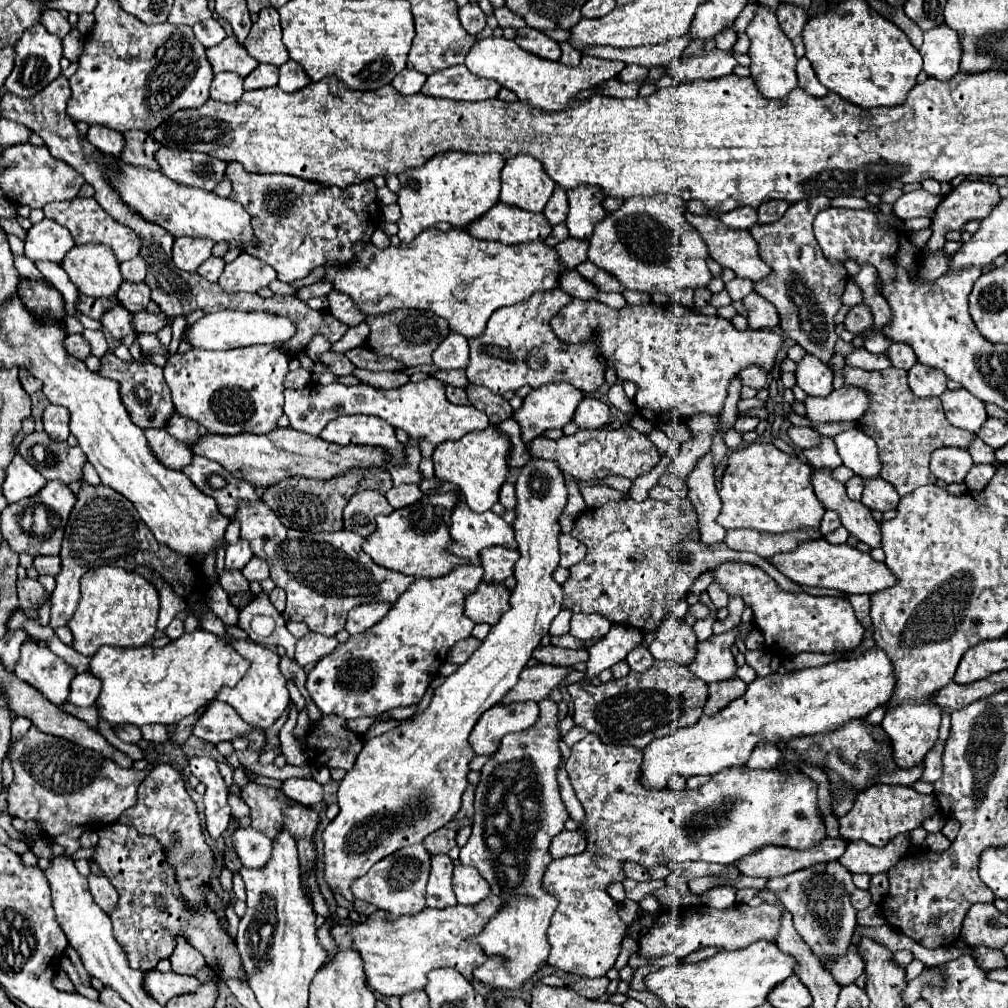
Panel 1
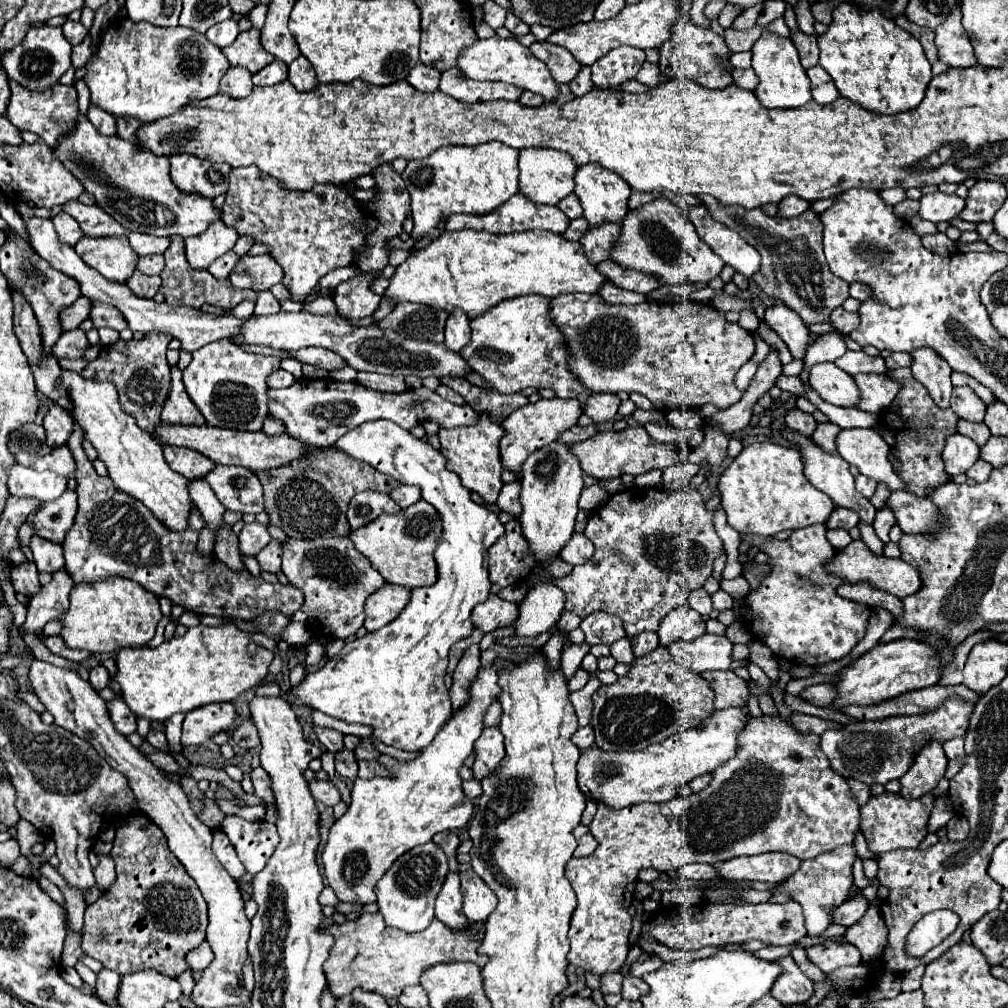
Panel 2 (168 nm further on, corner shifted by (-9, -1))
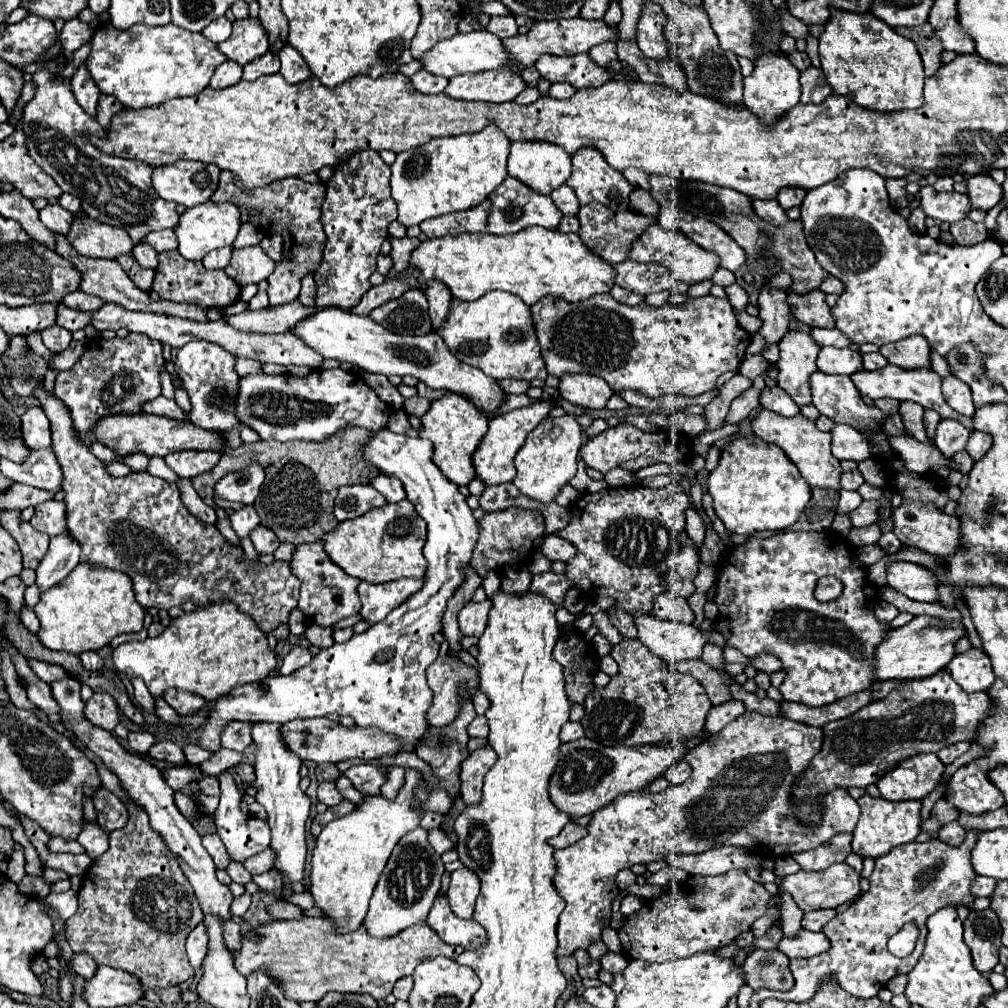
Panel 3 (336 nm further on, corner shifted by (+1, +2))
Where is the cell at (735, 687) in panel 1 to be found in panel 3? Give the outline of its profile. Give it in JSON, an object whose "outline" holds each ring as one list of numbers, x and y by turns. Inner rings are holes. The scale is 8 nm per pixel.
{"outline":[[684,660,684,662,674,662,670,664,676,672,682,674,690,674,694,676,706,690,710,702,716,704,724,704,730,700,730,692,728,692,728,684,726,684,726,676,722,676,722,672,710,668,708,664,704,664,702,660]]}

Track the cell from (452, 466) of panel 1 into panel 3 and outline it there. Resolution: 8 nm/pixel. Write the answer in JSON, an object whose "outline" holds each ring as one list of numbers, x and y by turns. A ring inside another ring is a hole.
{"outline":[[446,392,440,400,434,400,430,404,430,410,420,418,420,436,428,438,434,444,432,460,434,464,446,474,454,484,470,484,474,480,474,466,472,466,472,454,482,442,484,434,488,432,488,420,484,414,480,414,474,404,470,404,466,398]]}

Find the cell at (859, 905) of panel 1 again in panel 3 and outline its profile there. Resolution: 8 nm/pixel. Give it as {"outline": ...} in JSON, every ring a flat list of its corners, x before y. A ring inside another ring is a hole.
{"outline":[[814,910,814,912,806,912,804,918,802,918,802,928,812,930,812,932,818,932,834,916,836,916,836,910]]}

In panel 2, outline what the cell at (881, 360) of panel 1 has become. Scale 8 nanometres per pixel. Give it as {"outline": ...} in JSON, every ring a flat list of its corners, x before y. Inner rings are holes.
{"outline":[[846,351,842,357,834,361,842,371,848,375,858,375,858,373,886,373,888,367,884,363,884,357,870,357,864,351]]}

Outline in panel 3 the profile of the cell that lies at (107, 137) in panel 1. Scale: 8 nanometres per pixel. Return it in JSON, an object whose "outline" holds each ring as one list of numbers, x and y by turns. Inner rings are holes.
{"outline":[[80,64,80,66,76,68,76,72,74,72,72,78,70,78,70,84,72,84,72,92,74,92,76,100,78,100,78,104,80,104,90,116,94,116,94,114,96,114,96,104,98,104,100,90,98,90,98,86,94,84,94,80,92,80,92,76,88,74,88,70,86,70,84,64]]}

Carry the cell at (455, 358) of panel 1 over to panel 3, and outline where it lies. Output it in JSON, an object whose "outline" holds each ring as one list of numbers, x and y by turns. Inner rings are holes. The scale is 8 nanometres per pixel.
{"outline":[[430,280,430,284,424,288,424,296,428,300,428,314,432,318,432,326,434,330,438,330,446,320,446,314,450,308,450,300,452,300,450,290,446,288,446,284,438,280]]}

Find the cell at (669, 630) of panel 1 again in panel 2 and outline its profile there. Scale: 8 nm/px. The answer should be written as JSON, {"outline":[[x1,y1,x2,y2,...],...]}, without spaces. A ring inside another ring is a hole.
{"outline":[[688,603,672,609,662,619,662,623,658,627,658,637,660,637,662,647,670,647,676,639,692,641,692,639,698,639,704,633,706,631,704,631,702,615,692,611,692,607,688,607]]}

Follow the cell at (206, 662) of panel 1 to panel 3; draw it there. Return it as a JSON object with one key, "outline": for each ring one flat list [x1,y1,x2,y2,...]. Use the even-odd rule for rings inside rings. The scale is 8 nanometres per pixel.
{"outline":[[230,602,198,606,192,612,182,612,178,618,170,622,170,626,160,636,146,638,144,642,124,642,118,648,114,648,112,660,116,670,124,670,128,678,140,676,144,684,148,686,150,694,156,698,162,698,164,690,168,688,180,688,180,690,198,694,206,698,208,702,228,694,234,686,266,678,278,664,276,652,268,648,266,634,258,628,258,624,254,624,252,616,246,616,244,612,240,612,236,604,230,604]]}

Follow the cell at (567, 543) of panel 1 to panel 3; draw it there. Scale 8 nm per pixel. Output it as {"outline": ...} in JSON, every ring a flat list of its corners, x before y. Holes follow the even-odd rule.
{"outline":[[548,534,544,538,544,544,542,544,542,554,552,562,554,560,568,562,572,556,576,556,576,548,568,540,564,540,564,538,556,536,556,534]]}

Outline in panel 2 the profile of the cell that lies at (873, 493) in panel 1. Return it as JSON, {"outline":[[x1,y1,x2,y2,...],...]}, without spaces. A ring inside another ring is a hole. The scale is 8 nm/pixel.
{"outline":[[892,491,886,505,896,515,904,533,926,533,940,525,940,515,928,497,916,497,908,491]]}

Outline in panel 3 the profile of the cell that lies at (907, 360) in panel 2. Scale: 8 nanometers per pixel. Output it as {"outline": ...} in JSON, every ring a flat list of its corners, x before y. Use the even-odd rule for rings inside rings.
{"outline":[[876,352,876,354,862,354,862,370,880,370,888,364,888,360]]}

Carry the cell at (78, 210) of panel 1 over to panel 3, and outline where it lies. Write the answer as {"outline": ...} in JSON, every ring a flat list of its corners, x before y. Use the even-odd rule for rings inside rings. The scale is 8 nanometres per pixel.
{"outline":[[174,230,150,232,150,234,144,238,144,242,150,244,156,252,168,252,168,250,174,250,174,248,178,246,178,240,176,240]]}

